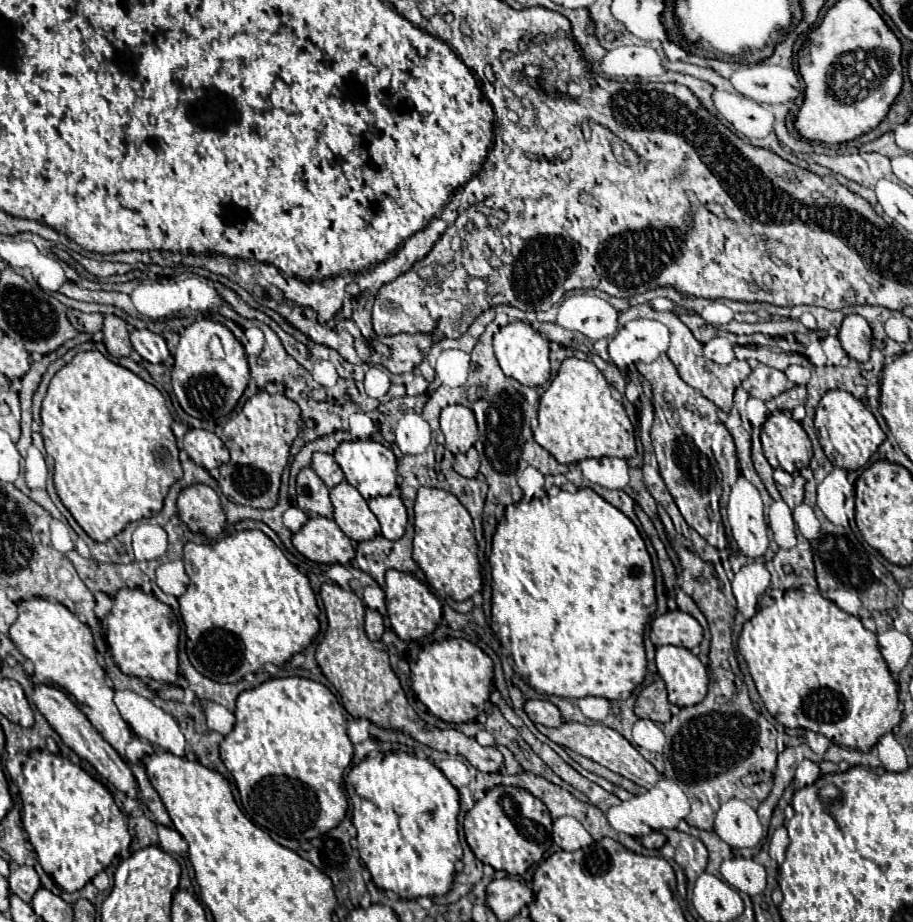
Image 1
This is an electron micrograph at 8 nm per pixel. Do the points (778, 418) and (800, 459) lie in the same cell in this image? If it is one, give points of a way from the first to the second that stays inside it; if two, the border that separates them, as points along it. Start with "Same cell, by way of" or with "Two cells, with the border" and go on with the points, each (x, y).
Same cell, by way of (800, 450)

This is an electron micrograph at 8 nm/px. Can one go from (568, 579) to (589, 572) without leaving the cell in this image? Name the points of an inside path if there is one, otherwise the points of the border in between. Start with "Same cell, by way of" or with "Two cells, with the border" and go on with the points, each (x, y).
Same cell, by way of (579, 580)

